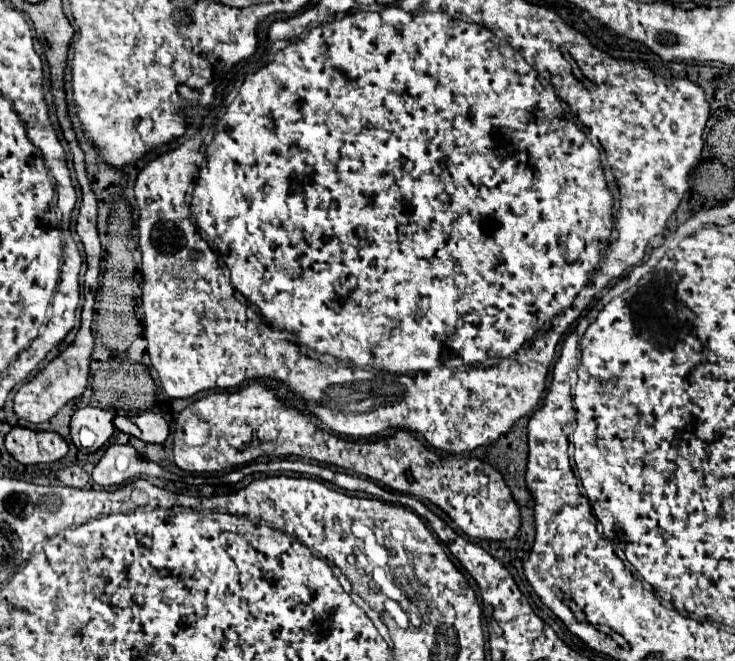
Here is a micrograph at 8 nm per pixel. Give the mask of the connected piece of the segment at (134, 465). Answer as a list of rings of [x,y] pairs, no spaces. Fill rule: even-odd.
[[[112,444],[102,460],[94,466],[92,480],[100,486],[120,486],[126,480],[150,476],[150,478],[172,478],[170,472],[154,462],[146,462],[132,446]]]

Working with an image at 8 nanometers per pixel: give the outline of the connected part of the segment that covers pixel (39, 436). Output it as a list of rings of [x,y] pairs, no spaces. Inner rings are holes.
[[[16,426],[6,434],[6,450],[20,464],[44,464],[44,462],[62,460],[68,454],[68,444],[54,432],[34,432],[34,430]]]

